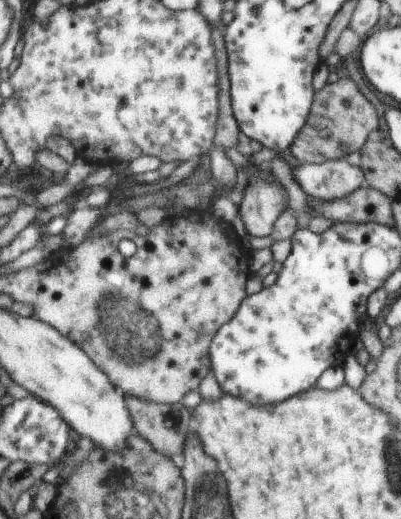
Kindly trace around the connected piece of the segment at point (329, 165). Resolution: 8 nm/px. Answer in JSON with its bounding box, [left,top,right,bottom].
[292,158,365,201]

